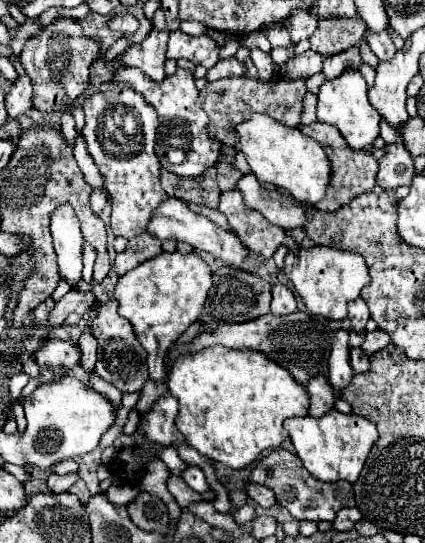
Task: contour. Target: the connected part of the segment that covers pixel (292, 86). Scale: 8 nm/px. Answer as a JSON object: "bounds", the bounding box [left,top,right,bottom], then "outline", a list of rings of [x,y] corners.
{"bounds":[200,75,306,145],"outline":[[[240,75],[240,77],[228,77],[228,79],[206,83],[204,89],[200,91],[200,99],[204,99],[202,109],[210,117],[208,135],[212,135],[212,139],[220,141],[222,145],[236,145],[238,135],[236,135],[234,127],[238,123],[242,123],[244,119],[248,119],[252,113],[266,113],[272,119],[276,119],[288,127],[298,127],[300,115],[302,115],[304,93],[306,93],[304,79],[262,81],[262,79],[248,77],[248,75]]]}

